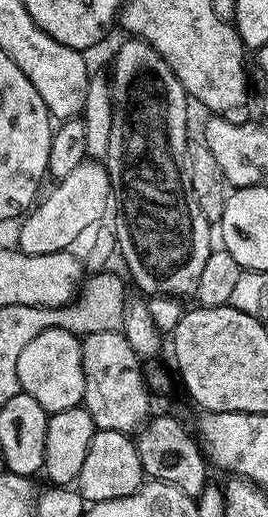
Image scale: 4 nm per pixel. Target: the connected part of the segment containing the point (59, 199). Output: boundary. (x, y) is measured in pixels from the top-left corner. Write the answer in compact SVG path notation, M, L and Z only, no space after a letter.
M87 159L68 177L51 186L48 197L45 200L43 197L23 217L18 241L20 251L26 254L69 252L78 257L85 269L103 269L118 248L118 205L107 167L95 159Z

